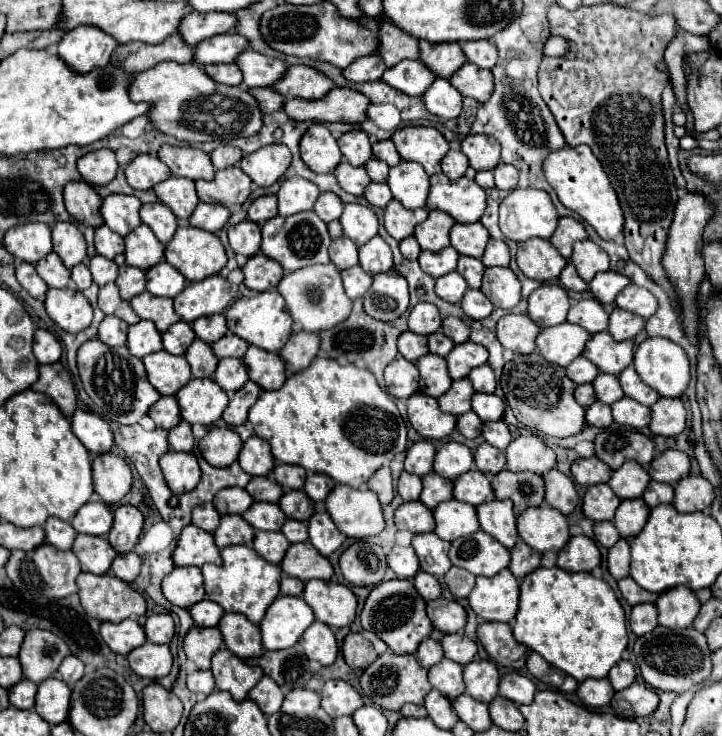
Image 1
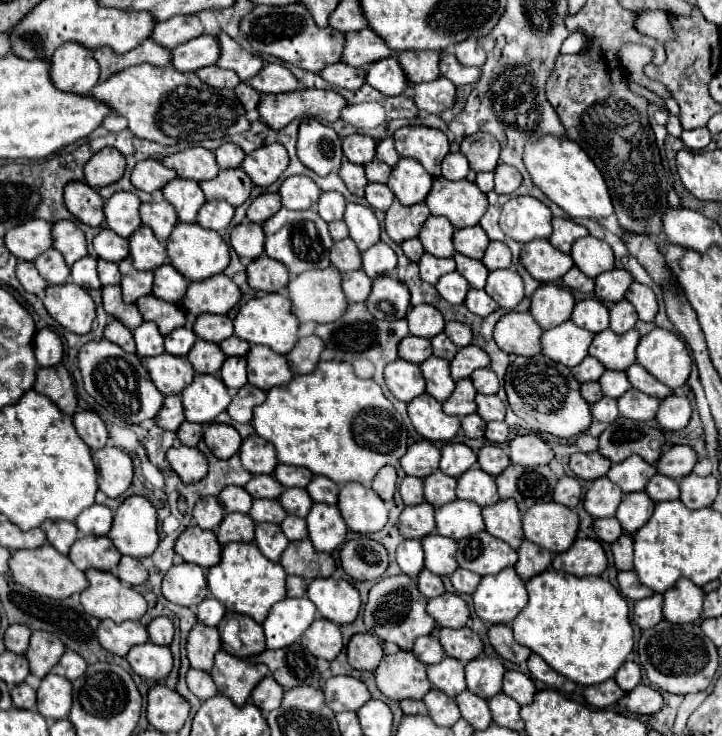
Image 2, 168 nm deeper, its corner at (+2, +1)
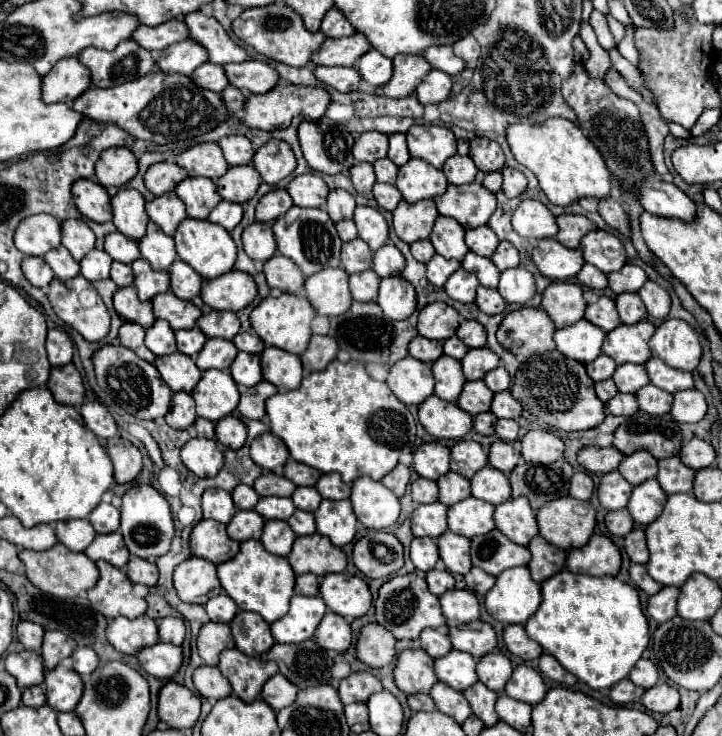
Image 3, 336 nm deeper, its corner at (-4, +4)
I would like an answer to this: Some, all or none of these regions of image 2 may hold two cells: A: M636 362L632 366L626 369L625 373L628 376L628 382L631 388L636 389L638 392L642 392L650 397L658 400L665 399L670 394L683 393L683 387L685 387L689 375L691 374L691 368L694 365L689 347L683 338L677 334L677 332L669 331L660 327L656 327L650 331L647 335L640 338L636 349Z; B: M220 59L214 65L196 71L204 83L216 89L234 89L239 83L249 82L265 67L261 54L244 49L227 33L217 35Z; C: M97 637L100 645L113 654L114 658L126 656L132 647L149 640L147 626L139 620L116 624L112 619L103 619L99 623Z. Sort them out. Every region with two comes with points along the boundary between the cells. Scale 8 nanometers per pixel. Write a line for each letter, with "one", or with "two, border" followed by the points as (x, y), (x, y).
A: two, border (635, 363), (637, 362), (643, 366), (674, 392)
B: two, border (214, 64), (234, 71), (241, 82)
C: one

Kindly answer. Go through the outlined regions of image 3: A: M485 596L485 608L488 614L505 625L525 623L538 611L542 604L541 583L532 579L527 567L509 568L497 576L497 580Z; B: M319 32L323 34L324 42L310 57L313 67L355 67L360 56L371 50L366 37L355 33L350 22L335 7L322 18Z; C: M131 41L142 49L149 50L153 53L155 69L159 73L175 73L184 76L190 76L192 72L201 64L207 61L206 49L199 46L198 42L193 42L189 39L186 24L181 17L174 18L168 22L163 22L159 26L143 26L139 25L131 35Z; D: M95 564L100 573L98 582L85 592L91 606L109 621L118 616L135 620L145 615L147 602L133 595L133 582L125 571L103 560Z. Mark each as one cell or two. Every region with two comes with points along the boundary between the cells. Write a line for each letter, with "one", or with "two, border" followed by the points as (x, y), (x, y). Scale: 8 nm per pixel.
A: one
B: two, border (354, 33), (343, 37), (324, 38)
C: two, border (188, 39), (174, 42), (153, 53)
D: one

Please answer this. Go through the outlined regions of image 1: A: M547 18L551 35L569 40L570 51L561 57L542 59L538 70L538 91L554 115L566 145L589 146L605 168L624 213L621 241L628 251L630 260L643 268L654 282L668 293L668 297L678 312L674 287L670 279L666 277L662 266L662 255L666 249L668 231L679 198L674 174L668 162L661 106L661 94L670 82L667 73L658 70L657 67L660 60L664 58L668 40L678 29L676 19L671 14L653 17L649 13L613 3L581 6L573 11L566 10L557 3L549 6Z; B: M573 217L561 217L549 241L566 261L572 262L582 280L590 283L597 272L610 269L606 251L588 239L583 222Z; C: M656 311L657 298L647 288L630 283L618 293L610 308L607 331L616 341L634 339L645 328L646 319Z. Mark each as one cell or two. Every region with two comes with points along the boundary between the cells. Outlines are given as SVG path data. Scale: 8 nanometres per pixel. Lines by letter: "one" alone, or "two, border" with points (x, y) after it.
A: one
B: two, border (587, 239), (578, 240), (572, 246), (569, 260)
C: two, border (614, 306), (637, 313), (645, 320)

